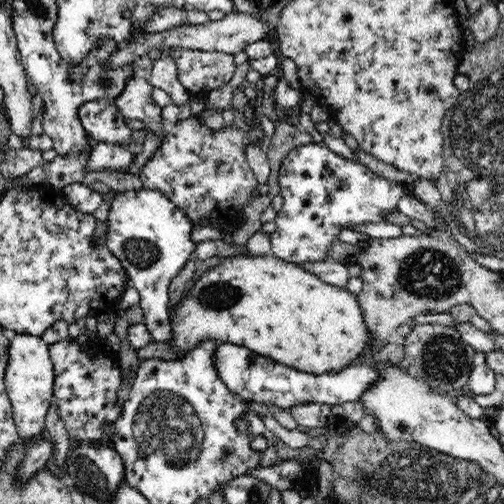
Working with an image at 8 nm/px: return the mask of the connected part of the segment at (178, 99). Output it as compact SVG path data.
M162 48L160 58L153 61L150 83L153 87L165 90L176 106L189 104L192 96L178 80L177 66L168 51Z

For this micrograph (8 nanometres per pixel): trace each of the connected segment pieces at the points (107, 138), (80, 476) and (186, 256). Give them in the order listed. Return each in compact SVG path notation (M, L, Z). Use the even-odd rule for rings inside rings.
M92 100L78 108L82 127L97 143L127 146L134 132L118 107L107 100Z
M82 441L74 444L66 456L66 472L72 478L74 487L102 503L112 500L120 485L126 483L124 468L123 458L105 442Z
M130 190L119 193L111 202L108 212L108 228L105 228L103 244L108 245L112 255L120 259L124 271L127 273L132 286L140 295L139 305L144 311L144 322L152 338L158 342L167 342L174 338L172 325L170 325L170 307L168 307L168 288L172 278L184 268L184 264L191 259L196 243L192 241L190 232L192 230L191 219L173 204L170 197L156 190Z

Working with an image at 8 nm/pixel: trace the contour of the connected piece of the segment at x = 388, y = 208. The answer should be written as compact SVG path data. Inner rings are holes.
M306 144L294 148L283 160L280 166L280 194L284 205L277 211L275 219L276 230L270 233L271 251L273 256L286 262L298 265L305 262L318 262L327 258L330 243L338 239L342 230L349 230L349 225L361 223L388 222L385 213L398 211L400 198L410 194L408 187L400 187L372 172L359 161L346 160L328 149L325 144Z

